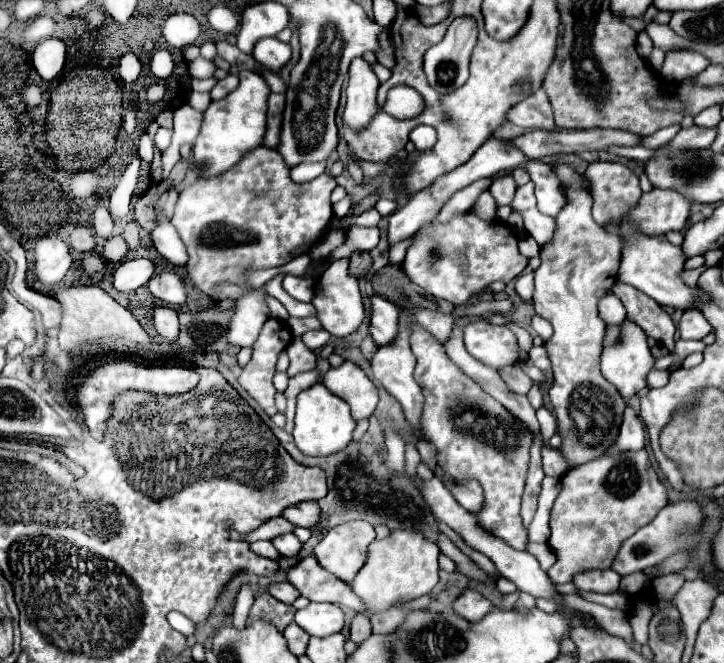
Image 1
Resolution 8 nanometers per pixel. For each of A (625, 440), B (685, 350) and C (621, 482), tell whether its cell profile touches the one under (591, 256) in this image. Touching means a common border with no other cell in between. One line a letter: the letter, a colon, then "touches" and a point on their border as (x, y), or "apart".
A: touches (618, 429)
B: apart
C: touches (588, 462)

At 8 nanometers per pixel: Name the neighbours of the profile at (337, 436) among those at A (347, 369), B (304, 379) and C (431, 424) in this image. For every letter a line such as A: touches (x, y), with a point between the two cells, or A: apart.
A: touches (339, 397)
B: touches (295, 403)
C: apart

